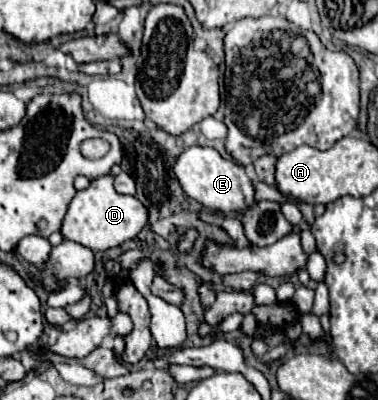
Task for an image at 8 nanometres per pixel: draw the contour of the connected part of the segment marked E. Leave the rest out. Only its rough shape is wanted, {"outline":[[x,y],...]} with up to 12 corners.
{"outline":[[189,147],[175,175],[219,213],[255,205],[255,187],[213,147]]}

